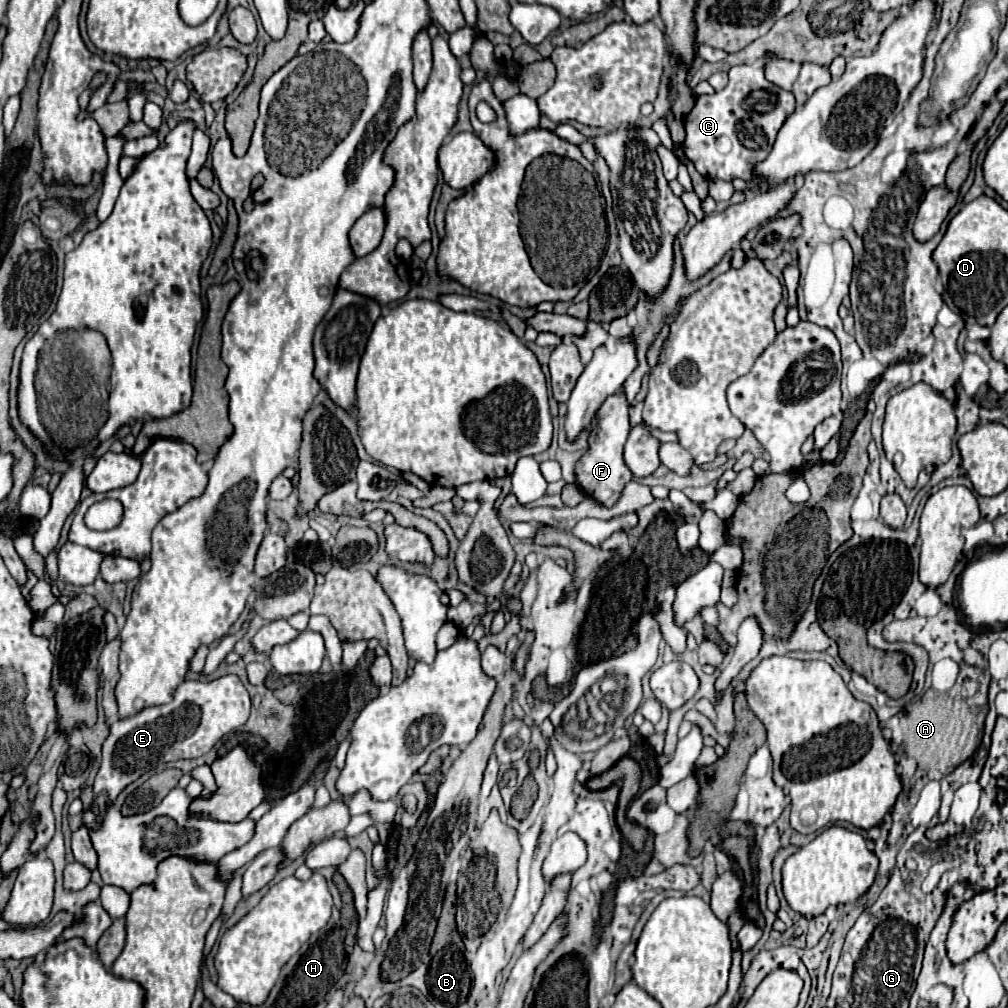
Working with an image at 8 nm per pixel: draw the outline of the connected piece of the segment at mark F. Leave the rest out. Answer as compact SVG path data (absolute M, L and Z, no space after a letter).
M621 392L609 396L609 400L605 400L605 404L599 408L597 420L593 424L593 436L591 436L591 444L589 444L589 452L579 460L577 464L577 482L581 484L581 488L595 498L597 502L605 504L605 506L613 506L625 484L633 480L631 470L625 466L623 462L623 444L629 436L629 404L625 400L625 396Z

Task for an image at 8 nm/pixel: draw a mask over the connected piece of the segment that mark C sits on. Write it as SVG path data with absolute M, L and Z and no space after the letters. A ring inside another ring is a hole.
M733 66L729 70L729 84L715 92L713 96L699 96L695 102L695 108L687 114L685 118L685 130L687 138L683 142L683 150L687 158L695 164L697 172L709 180L765 180L763 176L755 174L755 164L763 162L767 154L771 152L771 146L775 142L775 136L783 122L787 120L789 114L795 110L795 96L789 90L783 90L775 84L771 84L765 78L765 68L761 66ZM739 120L753 120L757 128L761 128L765 142L761 148L767 146L769 140L769 150L749 150L745 148L739 138L735 136L737 132L737 122Z

